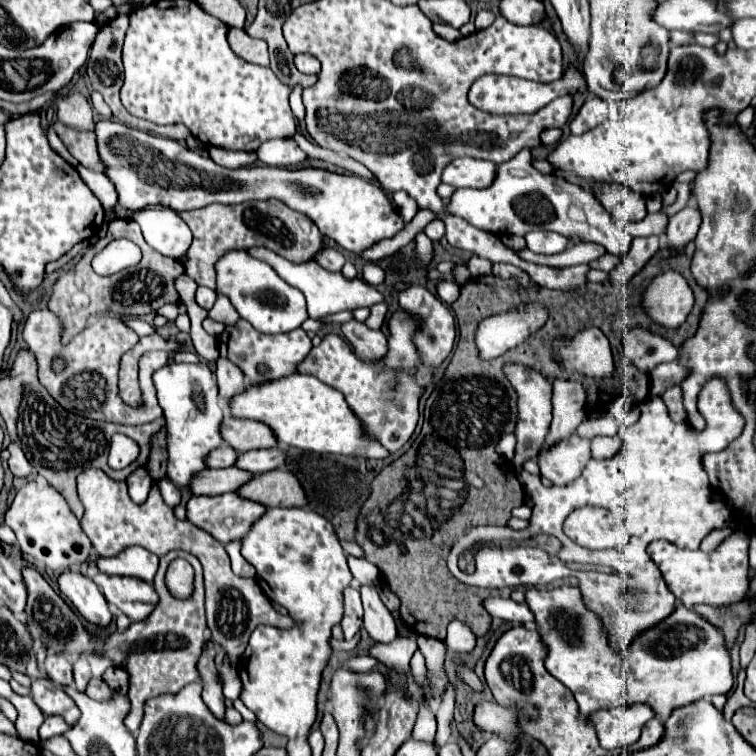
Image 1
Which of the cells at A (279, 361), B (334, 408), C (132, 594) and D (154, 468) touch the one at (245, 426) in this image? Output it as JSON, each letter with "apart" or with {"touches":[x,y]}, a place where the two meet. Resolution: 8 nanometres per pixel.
{"A":"apart","B":{"touches":[258,421]},"C":"apart","D":"apart"}

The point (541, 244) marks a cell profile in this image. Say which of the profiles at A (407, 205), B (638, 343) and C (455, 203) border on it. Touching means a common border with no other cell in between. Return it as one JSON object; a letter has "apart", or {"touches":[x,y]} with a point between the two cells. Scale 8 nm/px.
{"A":"apart","B":"apart","C":{"touches":[549,230]}}

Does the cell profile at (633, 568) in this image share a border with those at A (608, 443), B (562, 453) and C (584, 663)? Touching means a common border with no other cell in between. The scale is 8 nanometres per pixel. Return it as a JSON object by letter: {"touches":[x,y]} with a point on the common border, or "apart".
{"A":{"touches":[610,456]},"B":{"touches":[573,479]},"C":{"touches":[600,623]}}

